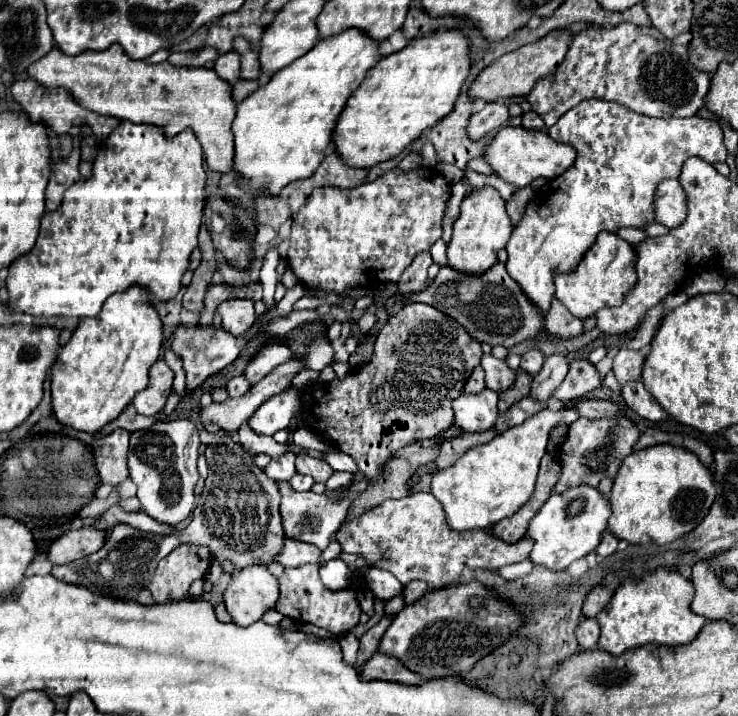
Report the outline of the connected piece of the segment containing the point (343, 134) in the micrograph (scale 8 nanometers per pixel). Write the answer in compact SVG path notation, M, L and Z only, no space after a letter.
M460 29L416 37L402 51L382 57L352 93L340 123L336 123L334 145L344 163L372 167L400 155L402 149L452 111L470 69L470 39Z

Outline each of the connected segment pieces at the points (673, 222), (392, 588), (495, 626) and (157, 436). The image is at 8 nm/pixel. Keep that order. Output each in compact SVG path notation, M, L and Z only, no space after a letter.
M664 179L656 185L654 195L654 215L664 227L676 227L686 215L686 195L678 179Z
M372 569L366 575L368 587L380 599L392 599L402 591L402 583L386 569Z
M472 579L468 583L456 583L456 585L450 585L450 587L442 587L442 589L436 589L436 591L430 591L430 593L422 595L420 599L416 599L414 603L406 605L394 617L392 625L386 629L378 651L400 659L406 667L410 667L412 671L416 671L422 677L430 679L430 677L446 675L448 671L458 671L458 673L460 671L470 671L480 657L492 653L520 625L522 625L520 615L508 603L500 601L494 591L484 587L480 581Z
M188 419L158 421L150 429L140 429L130 435L130 479L138 487L136 497L142 503L142 511L158 523L178 525L194 509L194 487L200 479L196 467L198 447L198 425Z

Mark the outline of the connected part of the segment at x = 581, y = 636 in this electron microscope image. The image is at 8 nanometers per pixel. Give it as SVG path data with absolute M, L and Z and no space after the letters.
M582 619L582 623L576 627L576 637L582 649L596 649L600 639L600 627L596 619Z

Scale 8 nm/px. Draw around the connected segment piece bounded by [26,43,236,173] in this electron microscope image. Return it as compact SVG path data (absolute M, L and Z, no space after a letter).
M118 43L110 45L106 51L84 51L78 55L64 55L60 49L52 49L42 59L32 63L32 67L26 69L28 77L36 79L38 83L46 87L64 87L76 95L76 101L82 103L82 107L88 107L94 113L100 115L112 115L116 119L128 119L132 123L152 123L164 127L168 137L182 131L184 127L190 127L194 135L198 137L206 163L212 171L218 173L230 173L234 171L234 137L232 137L232 121L236 117L236 101L232 97L232 85L216 75L214 69L206 67L174 67L170 63L158 63L150 65L146 61L134 61L130 59Z

